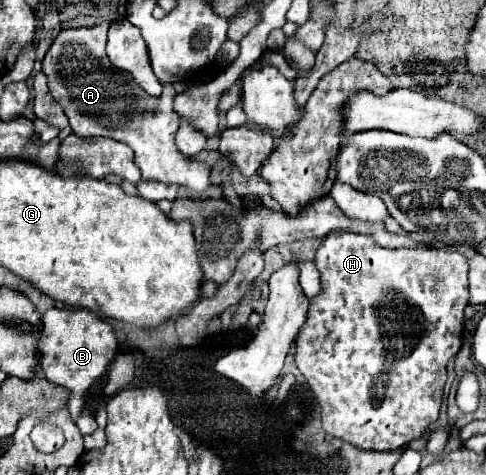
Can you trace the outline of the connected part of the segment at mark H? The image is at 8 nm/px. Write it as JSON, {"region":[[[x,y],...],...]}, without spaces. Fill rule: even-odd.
{"region":[[[331,231],[315,253],[315,265],[321,273],[321,293],[311,299],[309,317],[295,339],[295,363],[321,405],[323,429],[359,449],[401,449],[439,417],[445,367],[461,347],[469,263],[457,251],[383,249],[367,235]]]}

